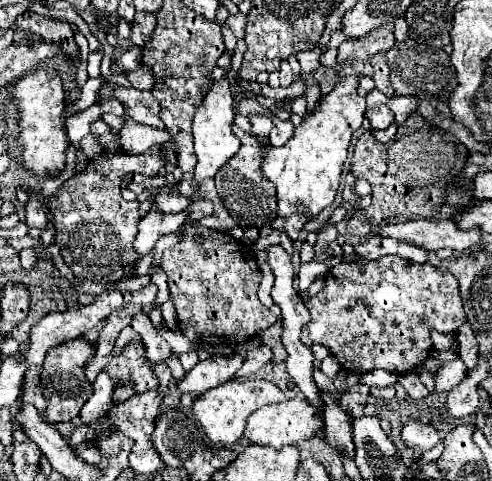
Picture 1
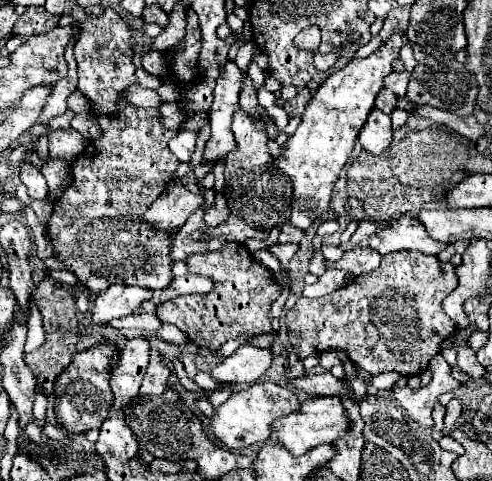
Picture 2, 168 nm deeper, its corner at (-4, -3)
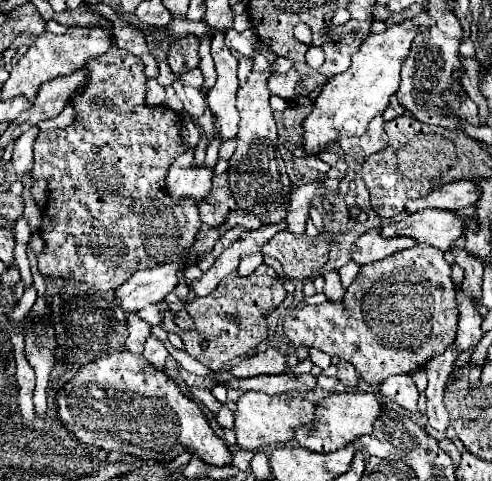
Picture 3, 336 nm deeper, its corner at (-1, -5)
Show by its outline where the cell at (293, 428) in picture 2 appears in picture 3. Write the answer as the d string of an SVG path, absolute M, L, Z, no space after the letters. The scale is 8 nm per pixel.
M343 392L343 394L329 394L323 402L317 404L315 420L307 426L299 426L295 430L295 440L313 452L335 452L345 444L357 440L363 434L369 434L373 422L383 412L383 400L369 392Z

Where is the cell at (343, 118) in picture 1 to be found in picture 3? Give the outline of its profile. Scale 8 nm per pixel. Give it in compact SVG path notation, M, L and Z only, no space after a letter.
M423 10L419 16L419 22L407 20L407 22L389 26L383 34L371 32L361 42L359 52L353 54L353 64L349 66L349 70L333 76L327 82L327 86L323 86L321 94L313 104L313 112L303 122L303 132L305 132L303 150L307 154L317 154L321 148L325 148L325 144L335 142L337 136L341 134L353 136L357 132L365 132L367 124L375 116L381 116L387 110L391 94L395 94L399 88L401 64L409 54L409 48L417 34L417 26L431 26L431 24L433 20L429 12Z

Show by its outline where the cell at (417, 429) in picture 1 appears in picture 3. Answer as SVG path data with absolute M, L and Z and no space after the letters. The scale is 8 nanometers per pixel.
M397 374L397 376L389 376L389 380L383 380L381 394L395 400L397 404L401 404L411 412L417 410L419 390L415 388L415 382L409 374Z

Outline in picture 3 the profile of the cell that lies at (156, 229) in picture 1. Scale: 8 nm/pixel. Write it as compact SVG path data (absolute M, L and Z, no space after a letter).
M189 148L169 168L165 188L175 202L179 202L185 196L193 196L197 202L201 202L209 194L213 168L207 168L205 164L195 168L193 156L195 156L195 148Z

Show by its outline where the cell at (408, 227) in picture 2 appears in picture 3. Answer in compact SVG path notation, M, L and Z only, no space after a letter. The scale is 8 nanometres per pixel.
M379 228L367 230L363 236L359 236L355 240L355 244L351 246L351 260L357 262L359 266L363 264L371 264L377 260L383 260L385 256L405 250L405 248L413 248L417 242L413 238L383 238L379 234Z

